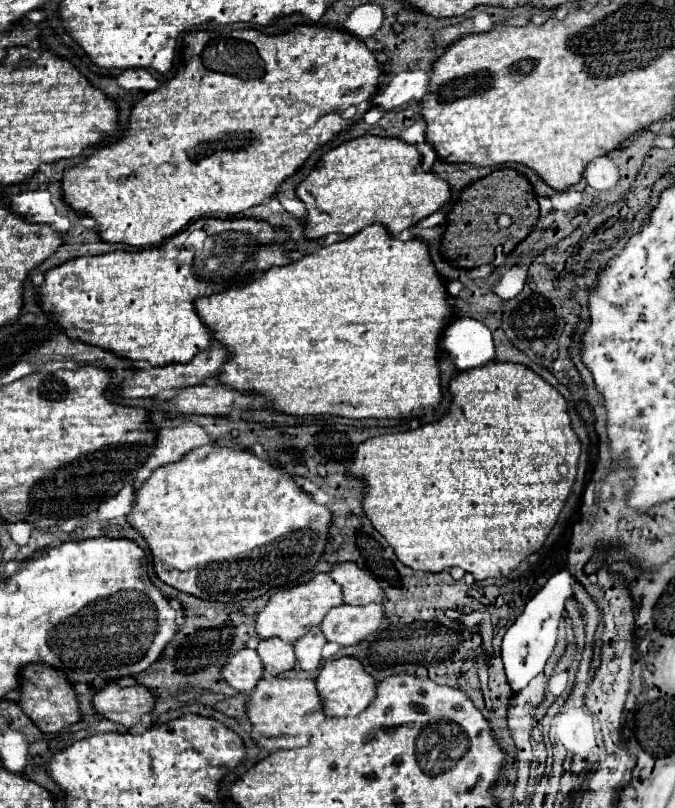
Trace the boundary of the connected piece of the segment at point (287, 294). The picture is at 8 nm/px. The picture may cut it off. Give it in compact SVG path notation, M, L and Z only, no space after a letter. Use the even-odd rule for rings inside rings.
M369 225L357 235L333 243L329 247L321 247L317 253L305 255L283 267L271 267L263 273L261 279L255 279L243 287L231 287L227 293L211 295L197 299L195 307L203 317L203 323L215 331L215 339L231 349L231 357L225 363L219 379L223 385L229 385L237 391L255 391L263 395L267 401L273 401L275 411L291 413L291 415L341 415L349 419L367 419L367 417L421 417L427 411L433 411L441 401L441 337L449 321L453 319L453 305L447 293L443 277L437 273L435 263L429 255L429 245L423 239L399 241L393 237L383 225Z

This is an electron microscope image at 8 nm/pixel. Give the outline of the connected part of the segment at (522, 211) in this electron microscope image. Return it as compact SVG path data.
M505 167L463 189L459 203L447 215L441 251L455 267L481 267L495 259L497 249L505 255L511 253L535 229L537 219L537 195L535 189L531 189L529 179L523 173Z

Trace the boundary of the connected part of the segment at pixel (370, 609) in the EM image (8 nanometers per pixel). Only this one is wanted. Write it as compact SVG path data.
M383 603L371 605L339 605L327 613L321 623L321 631L327 641L339 645L359 643L363 637L375 633L385 619Z

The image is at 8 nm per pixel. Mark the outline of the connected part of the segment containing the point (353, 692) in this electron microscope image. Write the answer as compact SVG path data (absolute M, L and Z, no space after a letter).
M339 657L333 661L327 661L317 677L317 689L323 695L325 713L329 717L345 717L345 715L359 715L363 709L375 701L375 687L377 681L373 675L365 673L363 663L357 657Z

